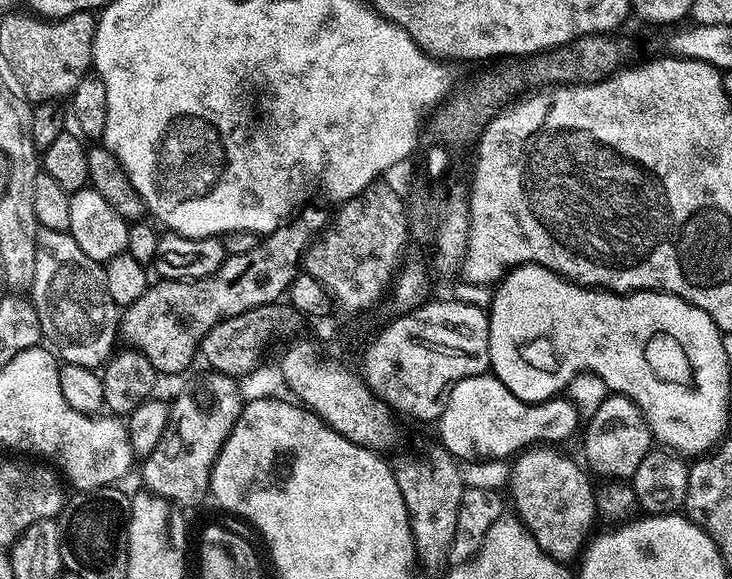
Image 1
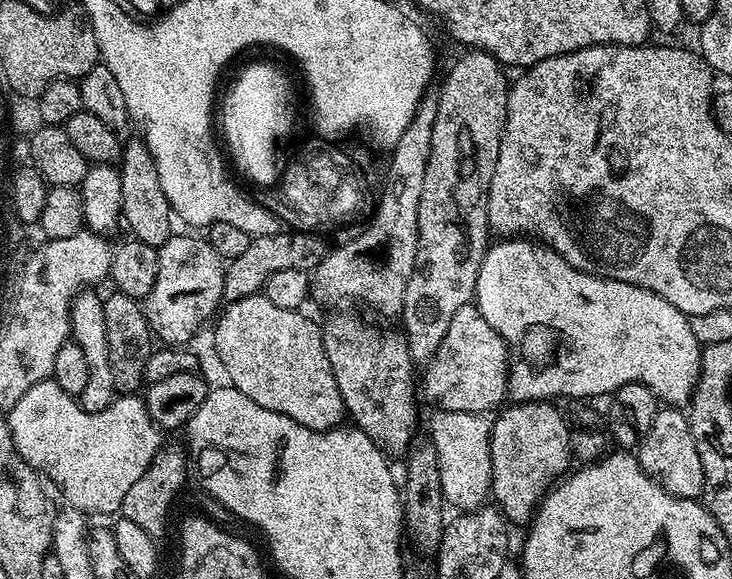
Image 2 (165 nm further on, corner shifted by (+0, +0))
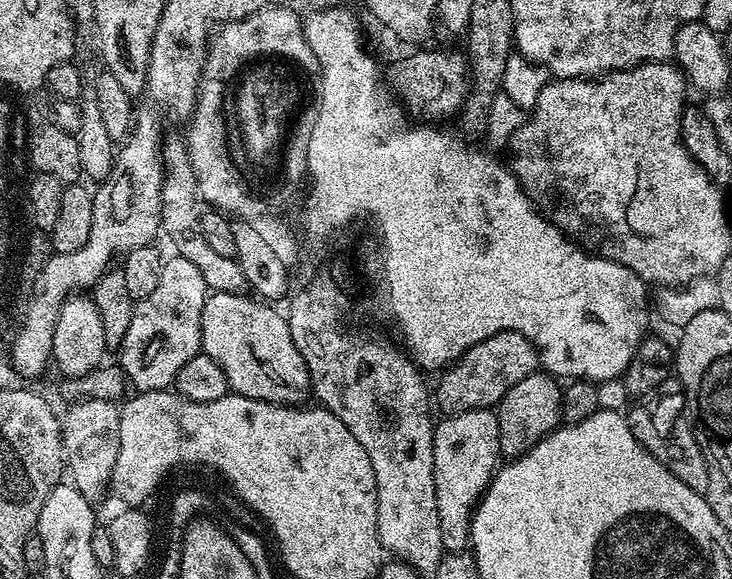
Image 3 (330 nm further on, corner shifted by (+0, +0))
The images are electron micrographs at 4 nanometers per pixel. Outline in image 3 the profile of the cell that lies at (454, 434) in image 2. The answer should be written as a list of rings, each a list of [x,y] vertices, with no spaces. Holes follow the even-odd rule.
[[[475,408],[445,417],[444,421],[439,421],[433,429],[432,449],[435,504],[438,506],[442,544],[447,553],[463,552],[471,541],[472,514],[495,475],[501,457],[495,411],[489,408]]]

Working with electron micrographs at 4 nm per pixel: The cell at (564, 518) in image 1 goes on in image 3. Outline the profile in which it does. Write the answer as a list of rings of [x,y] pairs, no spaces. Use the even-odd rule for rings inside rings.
[[[543,371],[531,372],[522,382],[510,386],[506,394],[495,405],[494,411],[498,420],[500,435],[500,455],[504,458],[515,458],[533,448],[536,443],[550,432],[561,427],[560,394],[562,384],[557,377]]]

